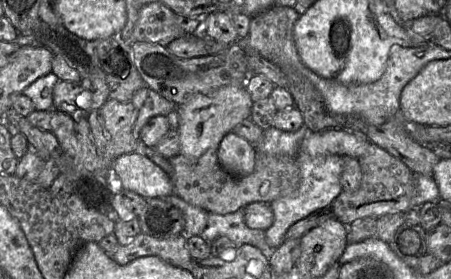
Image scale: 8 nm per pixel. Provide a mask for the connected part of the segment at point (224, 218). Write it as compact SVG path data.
M244 208L225 215L209 213L207 226L200 235L209 244L217 237L228 237L235 245L249 244L260 249L263 253L272 252L265 237L265 231L261 229L250 229L245 223Z

